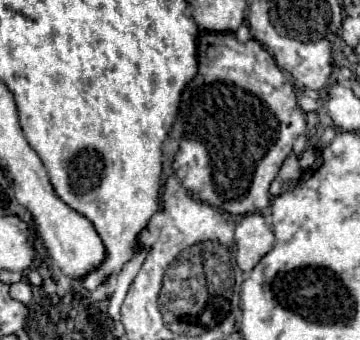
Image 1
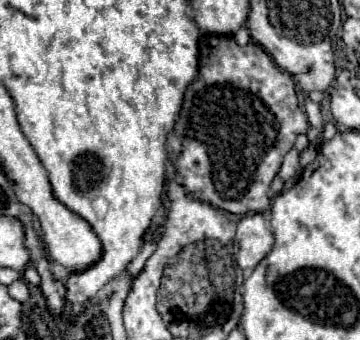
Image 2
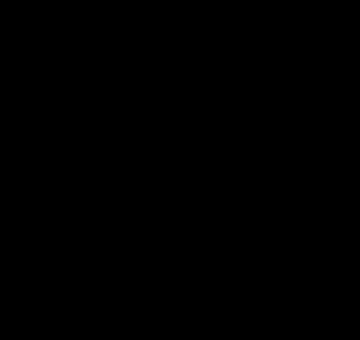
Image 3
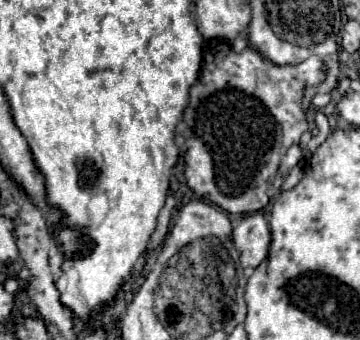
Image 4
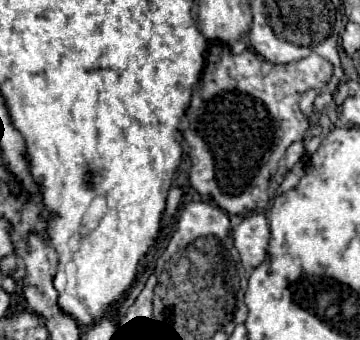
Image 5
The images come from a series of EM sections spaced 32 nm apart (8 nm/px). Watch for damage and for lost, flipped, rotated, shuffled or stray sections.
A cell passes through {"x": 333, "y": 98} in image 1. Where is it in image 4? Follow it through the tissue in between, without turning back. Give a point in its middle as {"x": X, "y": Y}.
{"x": 358, "y": 113}

